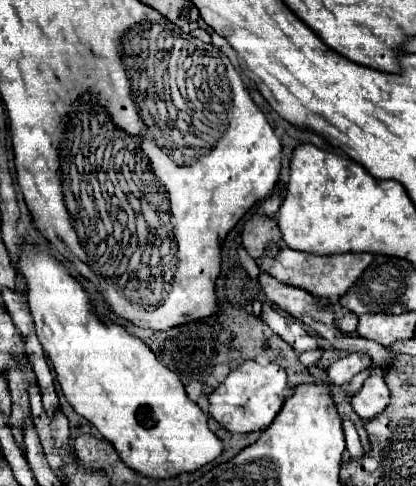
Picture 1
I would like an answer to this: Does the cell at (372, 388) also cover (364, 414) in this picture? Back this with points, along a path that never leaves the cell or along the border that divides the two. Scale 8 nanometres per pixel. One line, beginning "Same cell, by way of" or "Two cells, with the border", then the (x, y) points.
Same cell, by way of (366, 412)

